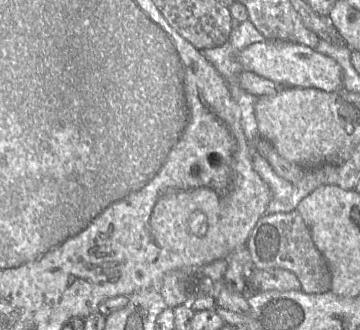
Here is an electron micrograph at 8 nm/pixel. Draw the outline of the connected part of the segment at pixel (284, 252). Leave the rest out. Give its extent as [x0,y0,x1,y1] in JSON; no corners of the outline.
[246,211,331,294]

